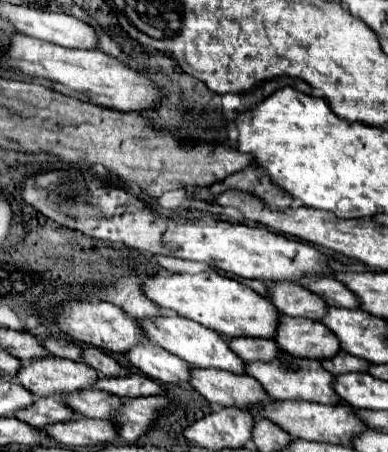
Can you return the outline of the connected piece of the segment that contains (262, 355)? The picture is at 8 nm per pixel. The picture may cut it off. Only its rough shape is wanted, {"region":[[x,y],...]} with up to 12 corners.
{"region":[[230,339],[230,347],[248,363],[270,361],[284,353],[270,339]]}

